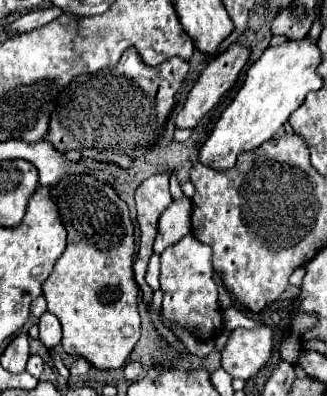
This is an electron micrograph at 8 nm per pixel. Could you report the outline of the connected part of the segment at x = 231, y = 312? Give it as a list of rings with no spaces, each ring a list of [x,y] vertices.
[[[227,307],[227,309],[221,309],[221,313],[225,315],[225,331],[233,331],[235,327],[255,327],[259,323],[251,321],[249,317],[245,317],[241,311],[237,311],[235,307]]]

